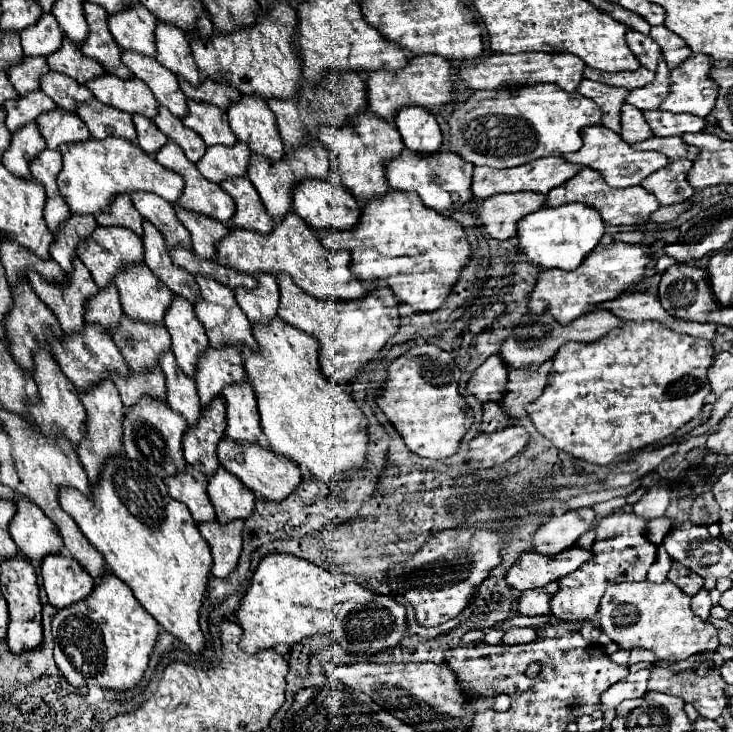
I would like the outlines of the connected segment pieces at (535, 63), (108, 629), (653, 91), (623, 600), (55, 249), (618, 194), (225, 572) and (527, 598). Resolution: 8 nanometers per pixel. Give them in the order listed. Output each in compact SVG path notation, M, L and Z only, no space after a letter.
M519 53L519 55L493 55L479 65L469 65L459 71L459 77L471 89L499 89L499 87L519 87L535 83L553 83L563 91L577 91L583 69L587 65L577 55L565 53Z
M105 573L85 601L55 613L53 639L55 663L69 685L77 689L97 685L101 689L127 691L143 679L159 639L159 627L131 589L115 575Z
M661 59L661 61L659 61L659 67L657 67L657 71L655 71L655 81L653 81L653 85L645 85L645 87L641 87L641 89L633 89L633 91L627 95L625 103L633 105L633 107L637 107L637 109L641 109L641 111L659 109L661 101L665 101L667 95L669 95L669 75L671 75L671 71L669 71L667 63Z
M641 581L641 583L619 583L615 589L609 587L597 609L597 617L603 633L623 649L643 647L657 655L657 659L681 661L695 653L713 649L717 641L717 629L711 623L701 621L693 615L687 593L681 593L677 585L665 581L661 585Z
M69 217L65 223L65 229L57 233L55 243L51 245L49 253L51 257L61 265L63 273L73 273L73 259L79 257L79 245L85 243L91 233L97 229L95 217Z
M583 167L573 179L551 189L551 193L547 195L547 201L545 201L547 207L561 207L567 203L585 203L585 205L599 209L599 213L607 225L645 225L649 221L649 217L659 209L657 197L653 193L645 191L641 185L625 187L625 189L609 187L603 181L601 173L597 173L589 167Z
M209 521L201 523L199 531L209 543L213 555L211 575L227 579L237 569L239 555L243 549L243 521L229 521L229 525Z
M553 581L543 589L533 589L533 591L529 589L529 591L521 593L519 605L517 605L519 615L529 615L529 617L549 615L551 613L551 599L557 591L559 591L559 585L557 585L557 581Z

